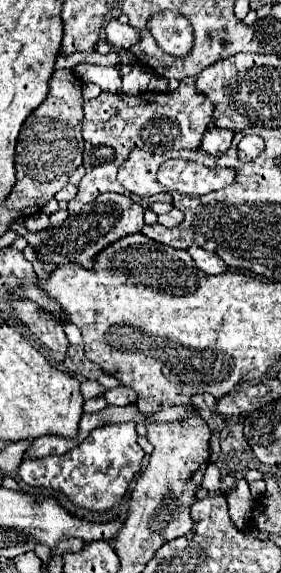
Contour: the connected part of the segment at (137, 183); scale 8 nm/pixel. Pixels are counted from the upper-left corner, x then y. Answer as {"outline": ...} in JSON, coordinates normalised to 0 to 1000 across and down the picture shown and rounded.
{"outline":[[[473,264],[423,291],[416,316],[431,316],[431,323],[466,337],[530,337],[537,316],[559,316],[552,302],[580,281],[587,274],[573,271],[544,271],[523,264]]]}

